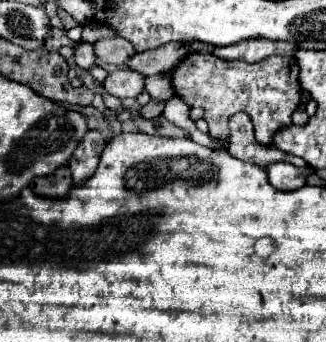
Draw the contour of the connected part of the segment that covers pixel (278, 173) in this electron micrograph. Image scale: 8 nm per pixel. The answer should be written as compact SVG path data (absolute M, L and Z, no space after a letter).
M272 163L268 165L268 181L278 191L294 191L304 185L306 175L292 163Z

